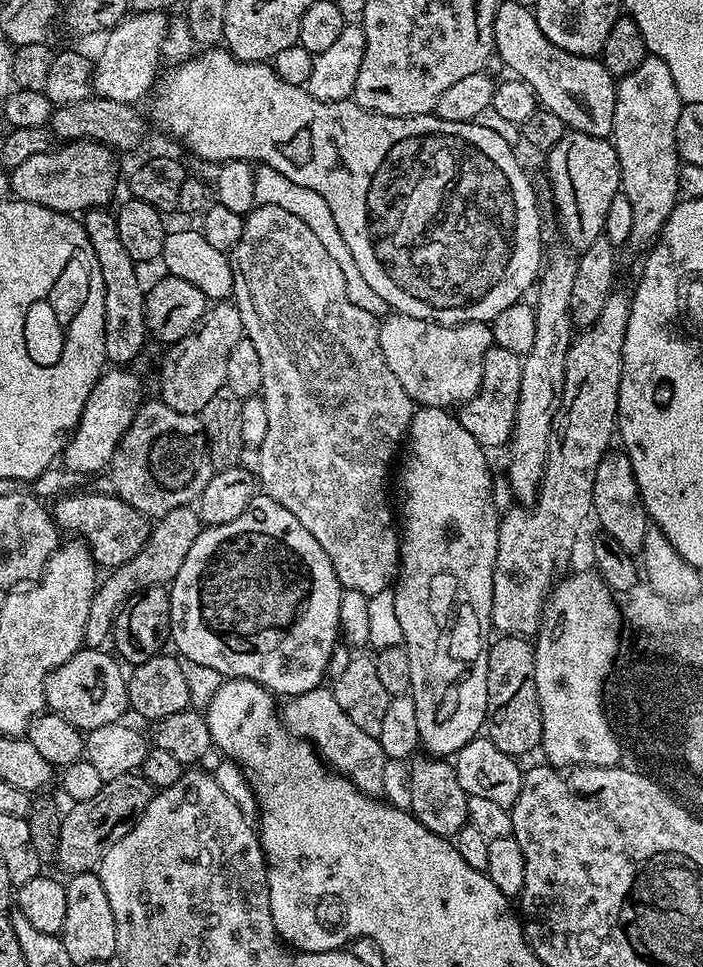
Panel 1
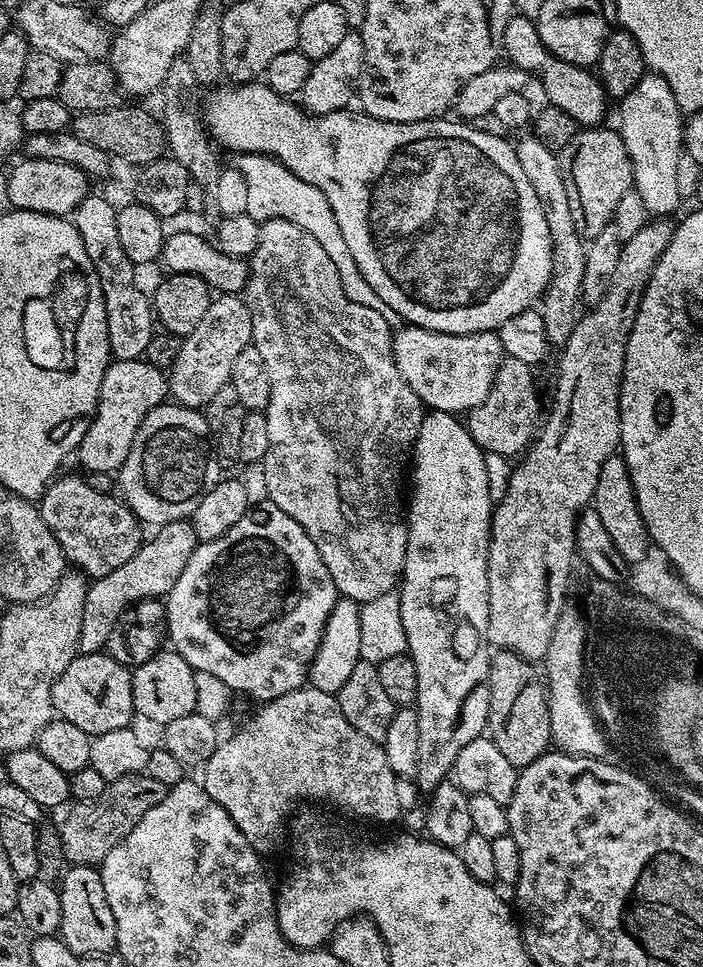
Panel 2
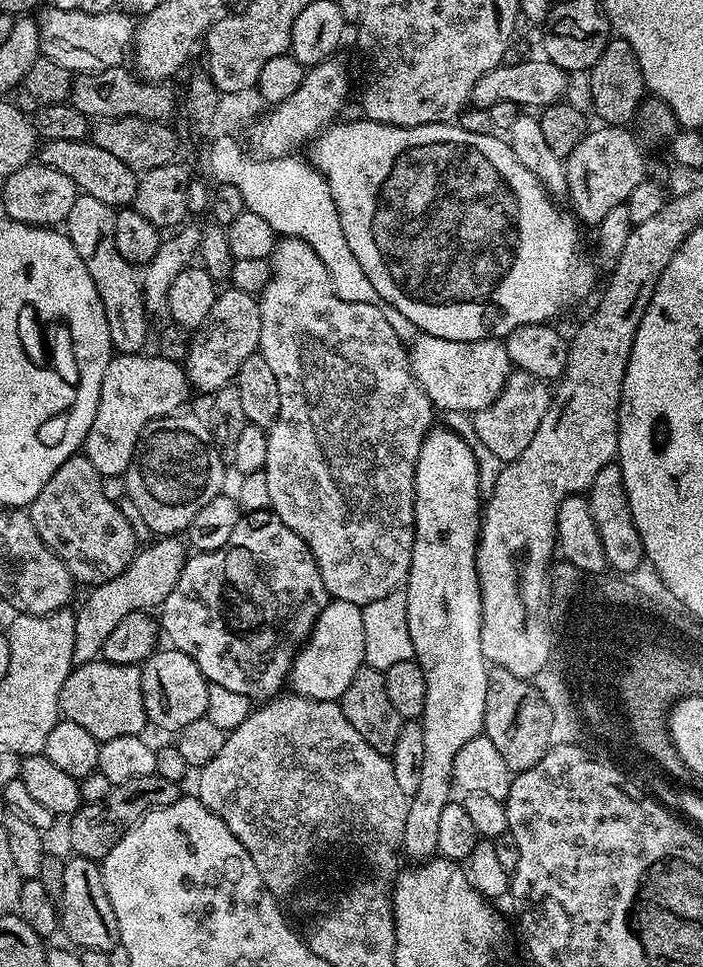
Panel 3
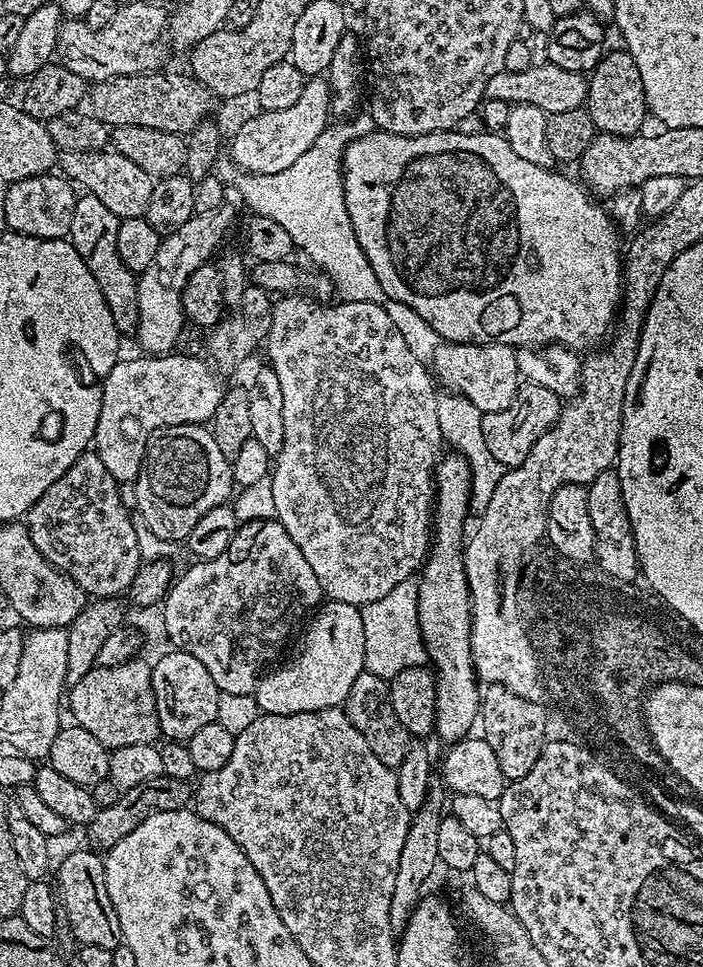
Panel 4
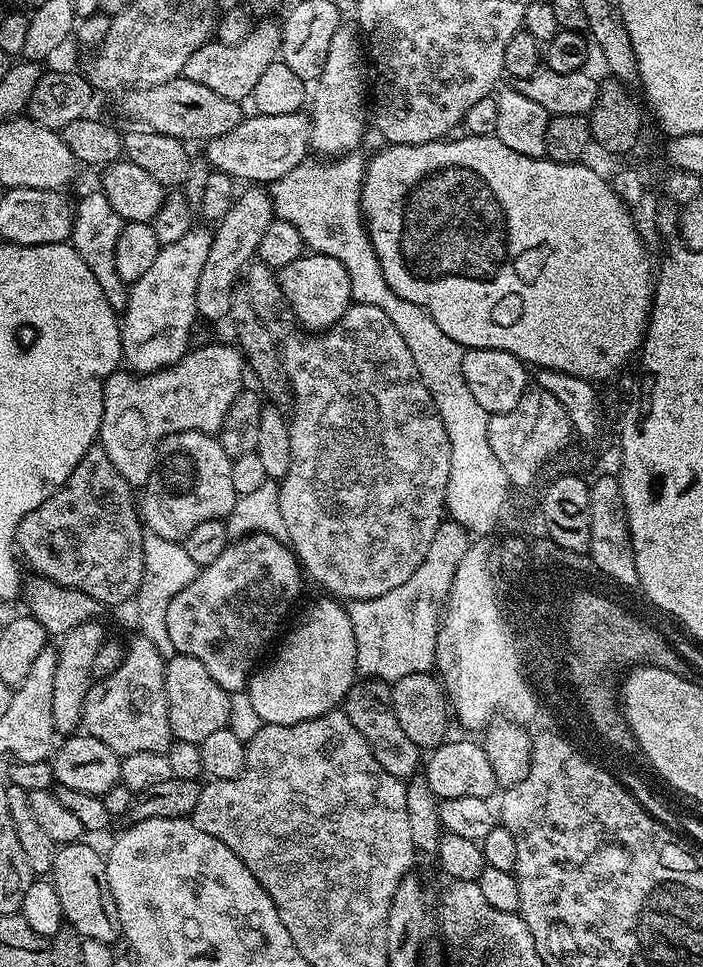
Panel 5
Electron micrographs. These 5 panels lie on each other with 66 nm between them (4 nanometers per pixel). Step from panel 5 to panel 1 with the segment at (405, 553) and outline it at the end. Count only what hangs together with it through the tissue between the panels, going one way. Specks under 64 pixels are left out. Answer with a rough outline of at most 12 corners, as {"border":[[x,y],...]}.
{"border":[[261,204],[232,300],[259,487],[341,588],[392,588],[414,402],[302,218]]}

